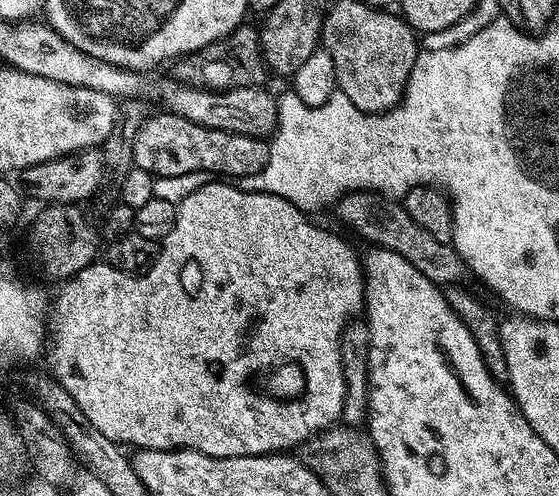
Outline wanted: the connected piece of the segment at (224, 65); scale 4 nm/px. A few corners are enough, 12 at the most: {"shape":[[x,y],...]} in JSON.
{"shape":[[255,25],[175,59],[171,77],[199,90],[263,87]]}

